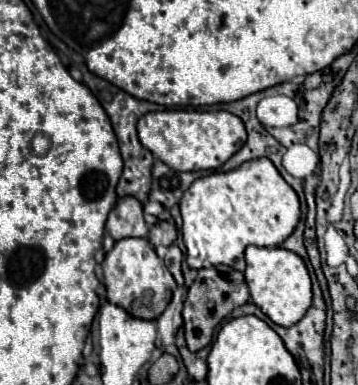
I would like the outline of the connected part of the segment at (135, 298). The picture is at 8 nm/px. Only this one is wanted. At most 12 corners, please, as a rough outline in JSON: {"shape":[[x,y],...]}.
{"shape":[[143,237],[115,241],[101,267],[107,299],[157,319],[177,289]]}

